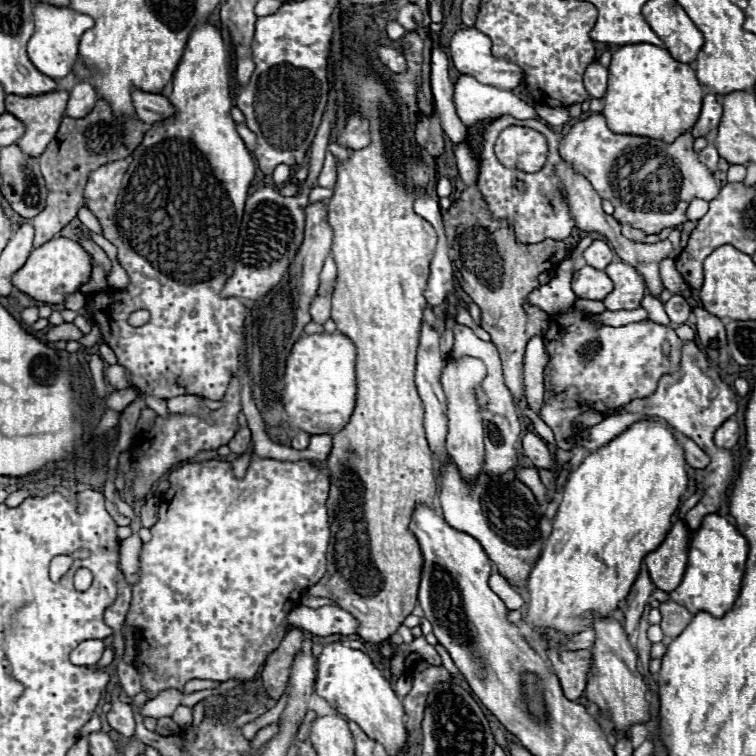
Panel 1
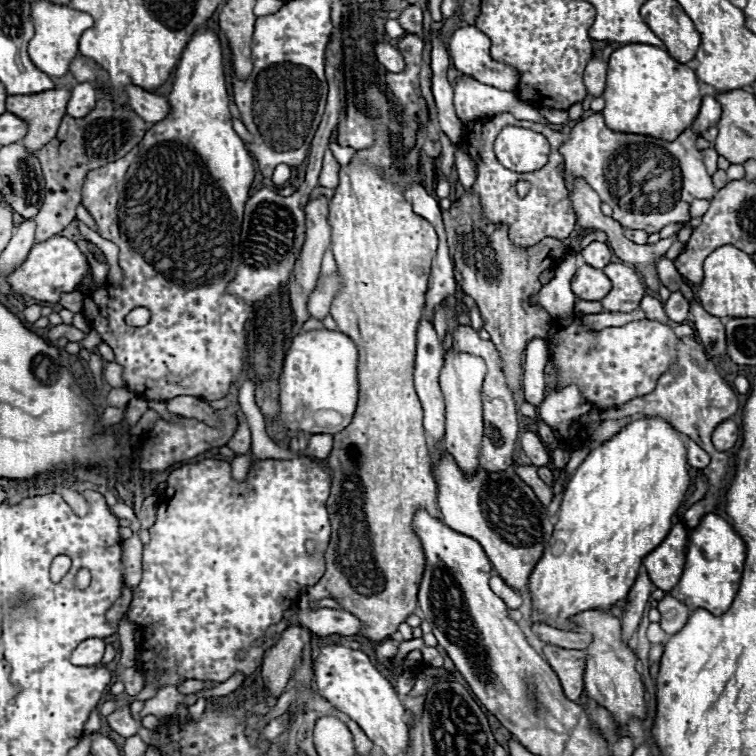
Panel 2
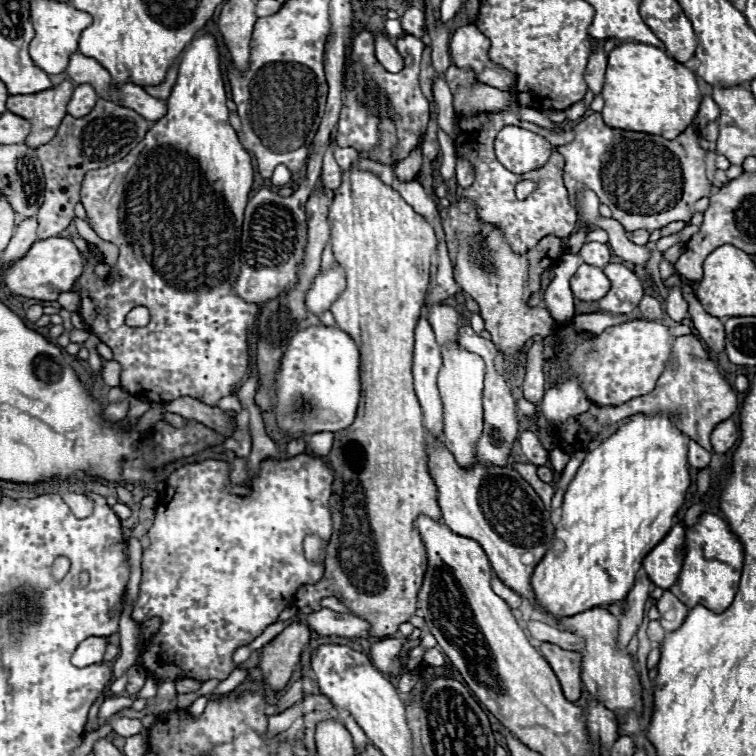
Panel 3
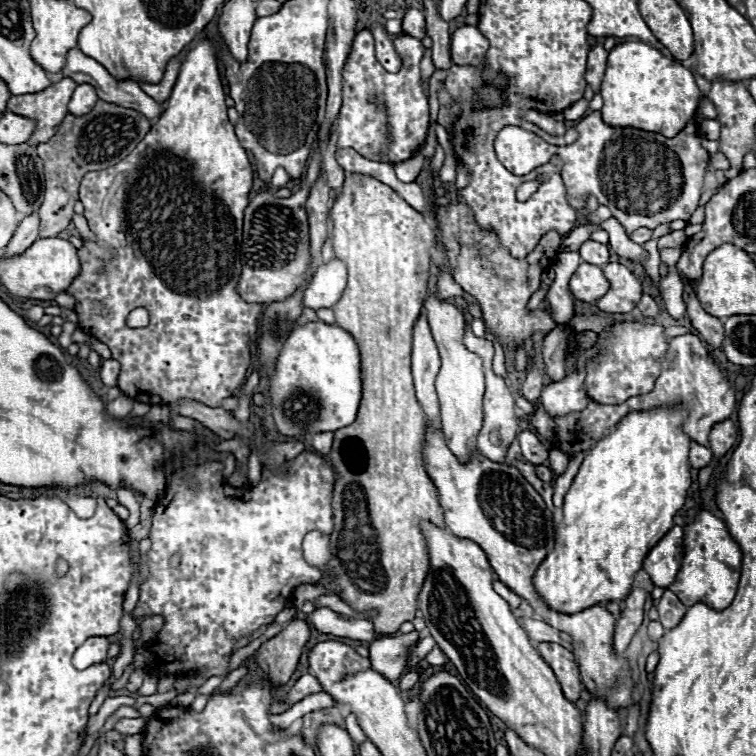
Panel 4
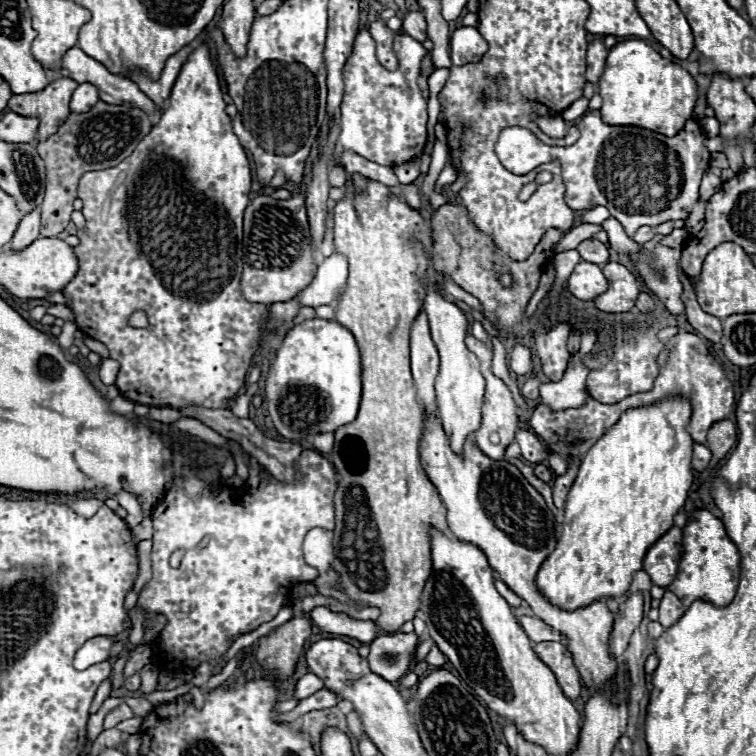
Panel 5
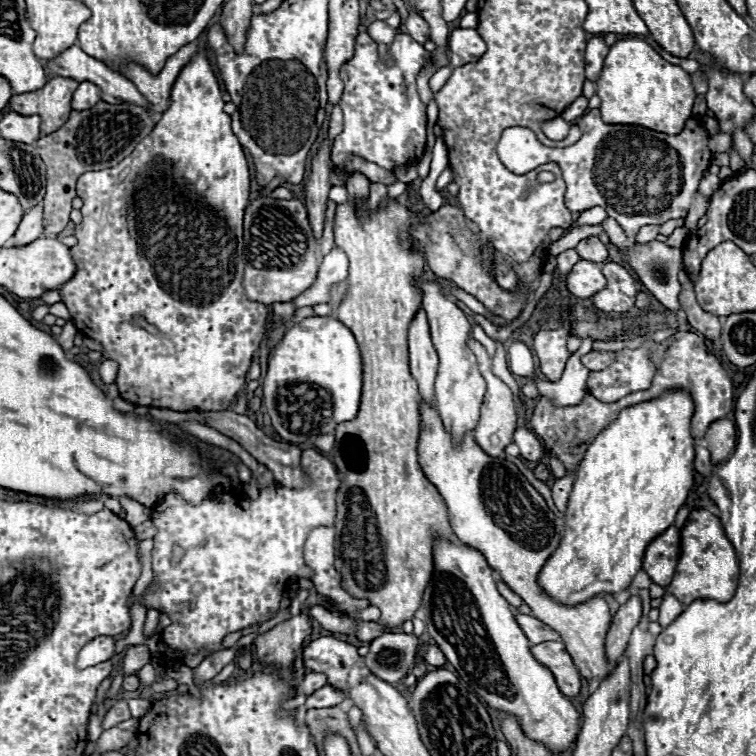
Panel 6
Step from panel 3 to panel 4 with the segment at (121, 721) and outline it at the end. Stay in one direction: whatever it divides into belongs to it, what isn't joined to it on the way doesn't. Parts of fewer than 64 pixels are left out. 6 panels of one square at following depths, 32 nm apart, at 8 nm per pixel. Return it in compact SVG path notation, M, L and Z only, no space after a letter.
M122 718L114 726L118 732L130 736L130 734L140 734L144 730L144 718Z

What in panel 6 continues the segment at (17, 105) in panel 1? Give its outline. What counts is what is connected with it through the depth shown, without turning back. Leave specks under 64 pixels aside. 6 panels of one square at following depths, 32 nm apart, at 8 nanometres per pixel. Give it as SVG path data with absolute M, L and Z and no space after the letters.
M56 76L48 80L40 90L26 92L26 94L14 94L10 98L10 106L14 112L32 116L38 114L42 118L42 136L58 130L62 122L66 122L72 106L72 94L78 88L78 82L72 78Z

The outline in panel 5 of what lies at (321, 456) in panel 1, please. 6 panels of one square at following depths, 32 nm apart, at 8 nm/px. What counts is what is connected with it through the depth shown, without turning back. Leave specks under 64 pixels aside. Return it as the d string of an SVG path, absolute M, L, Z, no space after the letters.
M328 432L328 434L318 434L314 438L314 448L322 454L328 454L332 450L332 444L334 444L334 434Z

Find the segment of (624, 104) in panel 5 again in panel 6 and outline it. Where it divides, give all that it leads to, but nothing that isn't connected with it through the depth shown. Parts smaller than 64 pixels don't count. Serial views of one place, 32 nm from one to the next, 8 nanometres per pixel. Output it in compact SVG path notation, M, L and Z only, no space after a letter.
M640 38L618 40L610 46L610 52L604 58L604 68L596 80L596 94L602 100L600 112L606 124L640 124L652 130L662 130L664 134L678 134L682 130L684 122L690 118L696 96L688 72L684 72L680 66L666 62L648 42Z

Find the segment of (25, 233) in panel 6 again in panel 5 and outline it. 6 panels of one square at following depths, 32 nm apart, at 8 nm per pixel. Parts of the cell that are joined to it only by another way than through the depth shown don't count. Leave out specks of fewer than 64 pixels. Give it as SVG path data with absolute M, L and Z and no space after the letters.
M38 206L38 208L34 208L32 212L28 212L22 218L16 234L12 236L10 244L14 248L10 248L10 250L22 250L22 248L26 248L30 242L34 242L40 236L40 228L42 228L42 218L40 218L40 206Z

